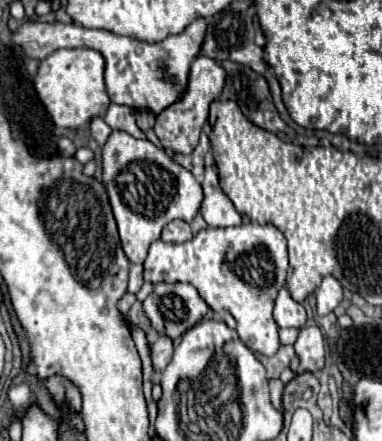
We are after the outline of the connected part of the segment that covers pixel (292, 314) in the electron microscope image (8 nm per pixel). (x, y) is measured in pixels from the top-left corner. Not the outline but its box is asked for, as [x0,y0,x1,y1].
[273,288,305,329]

